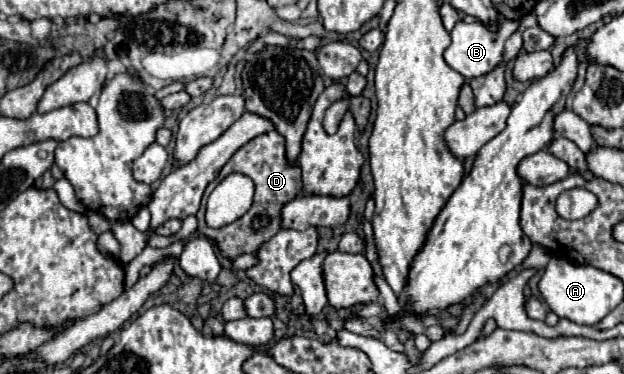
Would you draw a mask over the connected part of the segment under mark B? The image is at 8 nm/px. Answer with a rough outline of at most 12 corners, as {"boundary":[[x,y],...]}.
{"boundary":[[516,20],[498,32],[480,22],[460,22],[450,32],[444,58],[466,80],[502,62]]}

